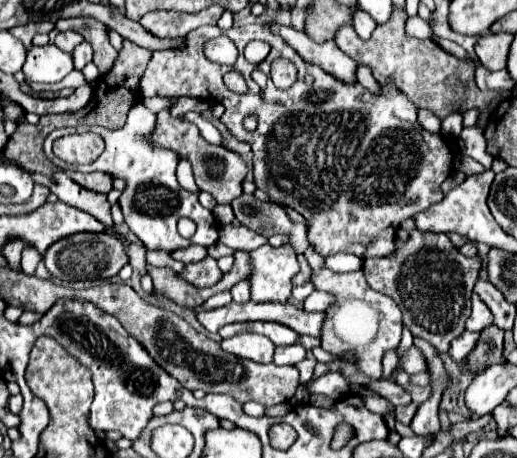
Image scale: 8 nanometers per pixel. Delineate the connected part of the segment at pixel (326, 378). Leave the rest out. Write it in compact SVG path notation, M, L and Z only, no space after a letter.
M325 373L321 379L309 381L309 393L321 393L333 401L350 394L349 382L339 373Z

